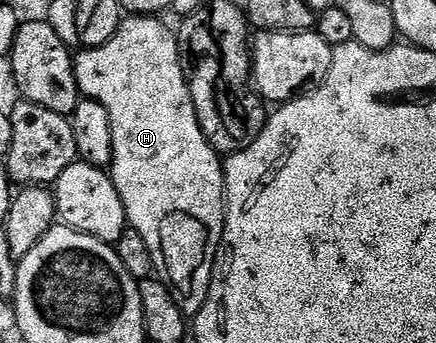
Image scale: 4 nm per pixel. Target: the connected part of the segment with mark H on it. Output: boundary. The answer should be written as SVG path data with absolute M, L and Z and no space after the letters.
M130 17L123 22L122 27L103 47L92 47L83 50L74 60L74 72L78 81L78 90L87 100L94 100L108 111L111 118L112 145L114 157L108 174L114 180L116 189L120 193L120 201L126 206L126 218L129 226L139 231L141 237L147 242L151 250L154 271L161 273L168 280L175 296L177 296L180 309L186 316L193 317L202 310L206 298L210 296L210 286L214 280L214 273L218 265L218 256L222 246L222 235L226 231L226 172L223 160L214 146L207 141L198 120L198 110L194 107L194 99L190 95L190 85L187 72L184 70L184 55L178 52L178 43L174 35L162 24L158 17Z

